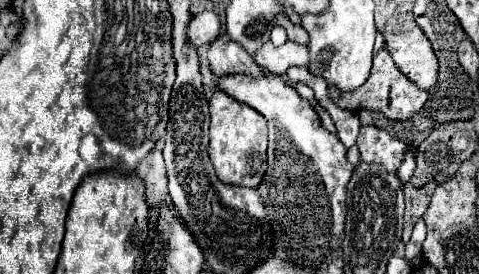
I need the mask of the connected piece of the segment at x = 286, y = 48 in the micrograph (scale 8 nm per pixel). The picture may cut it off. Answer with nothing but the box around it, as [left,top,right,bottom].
[252,41,308,75]

